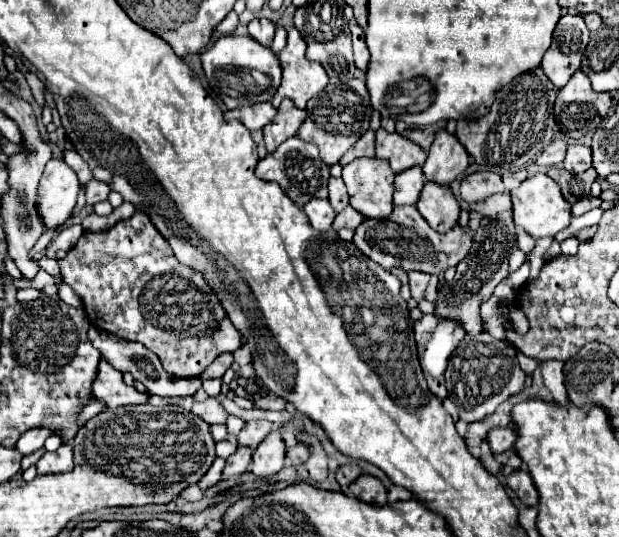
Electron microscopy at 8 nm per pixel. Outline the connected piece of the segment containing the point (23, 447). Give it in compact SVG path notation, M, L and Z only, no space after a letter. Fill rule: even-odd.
M35 427L35 429L31 429L31 431L27 431L27 433L21 435L21 439L17 441L17 449L19 449L23 455L29 455L29 453L41 449L43 443L45 443L45 439L51 437L51 435L61 435L61 433L55 433L55 429Z

